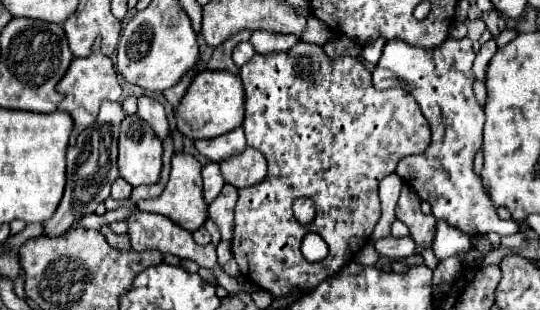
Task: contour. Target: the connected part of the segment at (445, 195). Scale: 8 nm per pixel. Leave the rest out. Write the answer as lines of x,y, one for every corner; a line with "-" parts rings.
468,37
446,39
434,49
414,47
406,41
390,39
372,77
376,89
400,87
412,91
412,97
418,101
432,129
430,147
420,155
404,157
396,167
396,175
410,185
422,201
432,205
432,215
436,219
446,221
470,237
489,232
504,237
518,233
520,227
513,220
498,219
496,211
492,211
492,201
486,197
480,177
476,177
472,171
474,157
482,147
484,125
484,109
478,105
472,93
474,57
476,53
472,51
472,41

